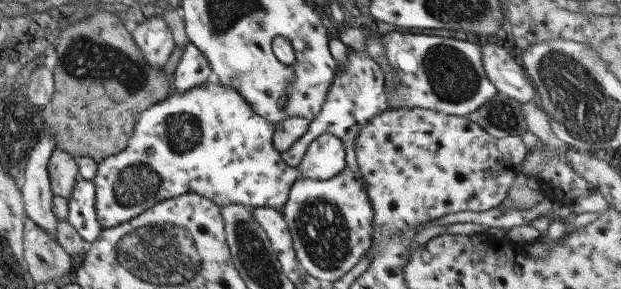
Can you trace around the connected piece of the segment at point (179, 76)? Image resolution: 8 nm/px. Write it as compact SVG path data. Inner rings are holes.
M189 42L183 49L183 55L173 73L172 89L178 94L196 89L213 79L213 70L210 68L210 62L206 60L206 56L192 42Z

